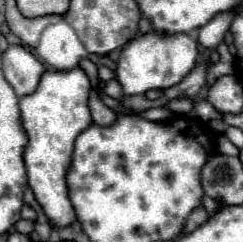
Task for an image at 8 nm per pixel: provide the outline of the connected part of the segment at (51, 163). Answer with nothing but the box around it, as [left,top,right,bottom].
[19,68,93,226]

